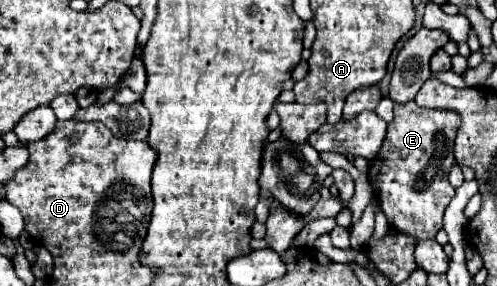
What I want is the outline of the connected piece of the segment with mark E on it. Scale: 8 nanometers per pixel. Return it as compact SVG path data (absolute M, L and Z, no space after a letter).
M413 100L405 104L395 104L395 118L387 124L387 136L383 140L383 146L377 154L371 174L369 164L369 182L373 186L375 198L381 202L381 208L391 224L391 228L397 228L397 232L405 232L409 236L415 236L417 240L425 240L429 236L435 236L443 226L443 212L453 198L455 188L449 184L447 176L451 166L455 164L453 146L455 136L461 126L461 116L455 110L429 110L417 106Z

